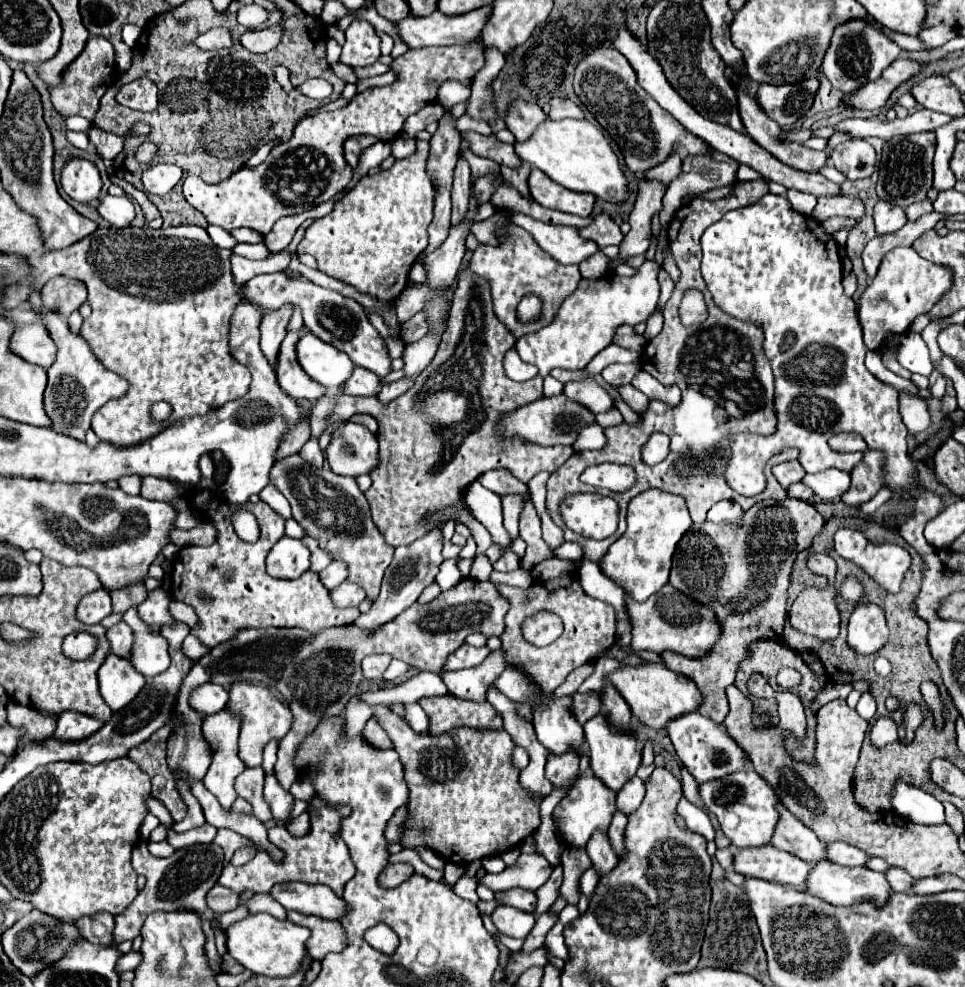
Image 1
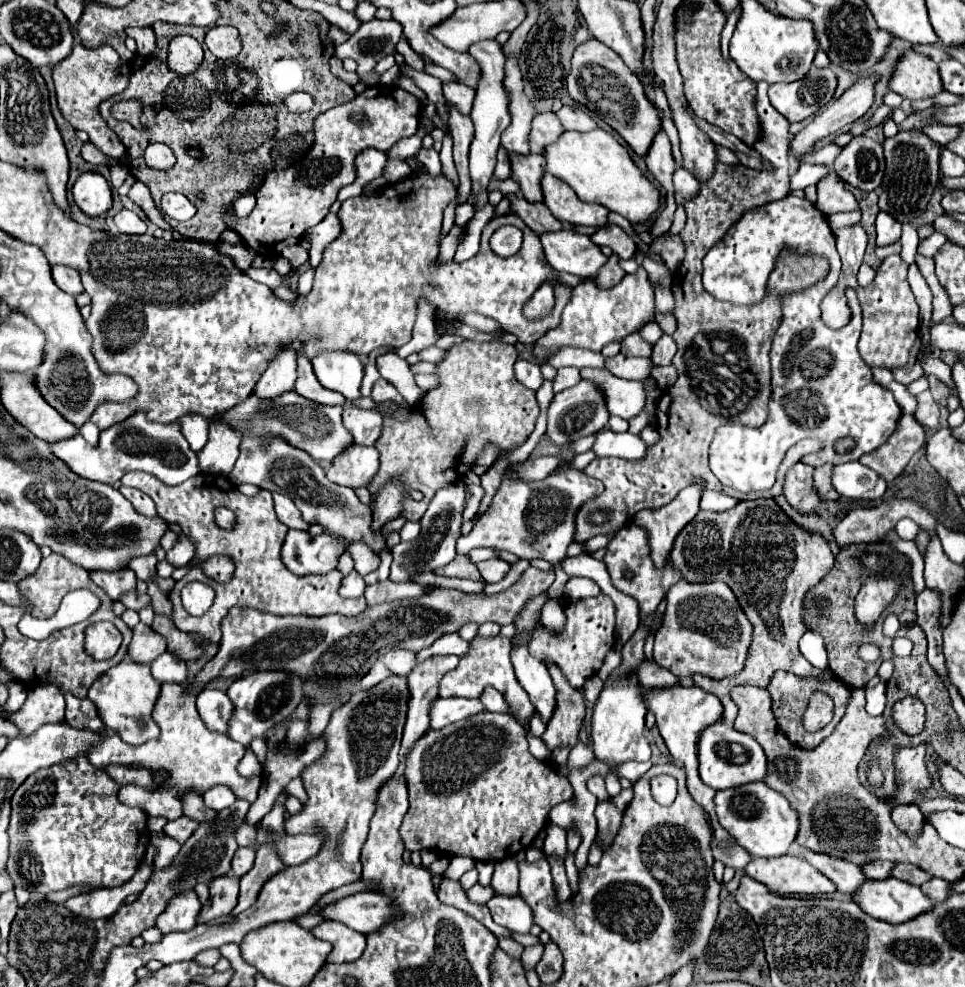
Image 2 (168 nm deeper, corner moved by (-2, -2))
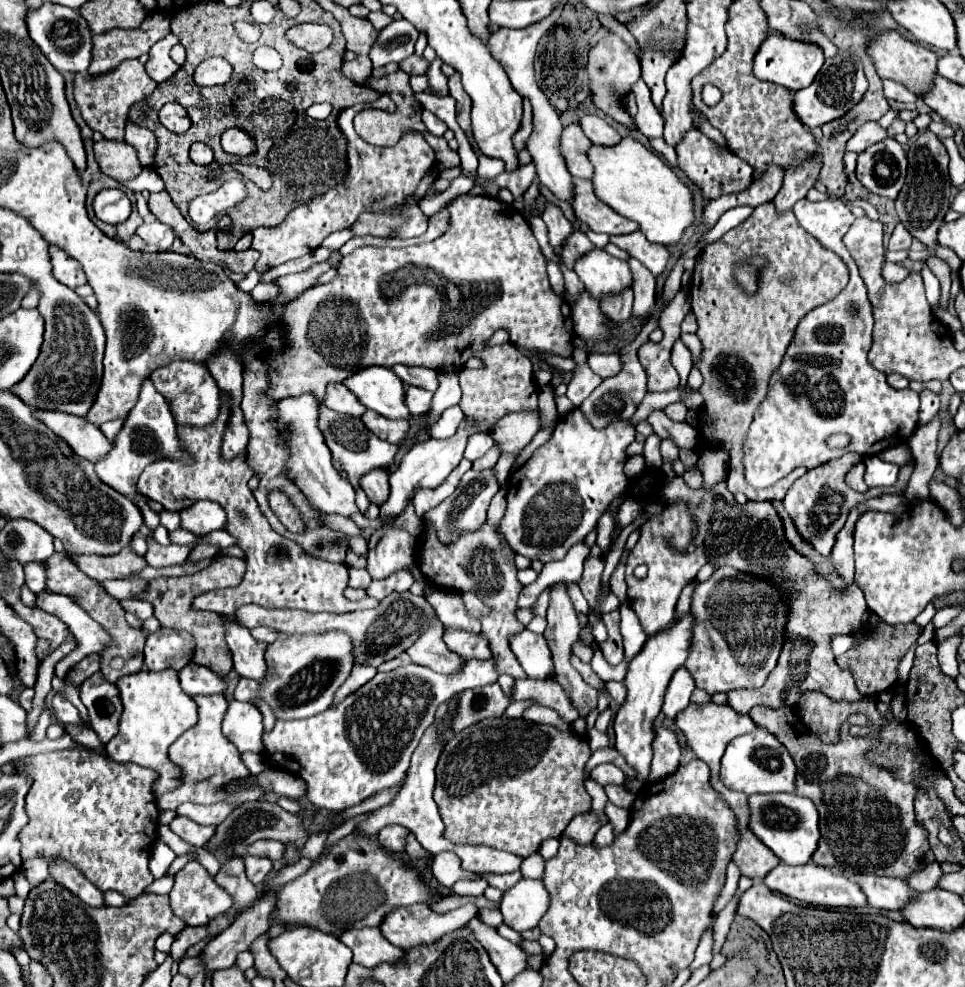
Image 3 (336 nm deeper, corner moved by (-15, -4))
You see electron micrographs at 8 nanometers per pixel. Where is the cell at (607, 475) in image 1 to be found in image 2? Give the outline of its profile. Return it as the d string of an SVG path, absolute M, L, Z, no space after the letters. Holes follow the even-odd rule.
M543 435L529 459L537 459L541 455L559 457L559 467L549 473L543 481L521 481L517 477L511 477L511 473L521 463L511 463L489 509L481 515L469 535L459 537L457 553L469 553L475 547L493 547L497 551L515 553L517 557L527 561L545 559L549 563L557 563L567 557L567 547L573 543L575 535L577 511L585 501L603 493L603 483L585 475L579 469L567 467L567 463L575 457L571 443L555 445L549 441L547 435Z

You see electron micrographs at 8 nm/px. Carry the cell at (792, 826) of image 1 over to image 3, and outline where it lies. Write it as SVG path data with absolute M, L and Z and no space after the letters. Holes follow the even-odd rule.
M856 875L856 883L864 891L868 905L874 909L898 911L912 897L912 889L902 879L878 877L878 875Z

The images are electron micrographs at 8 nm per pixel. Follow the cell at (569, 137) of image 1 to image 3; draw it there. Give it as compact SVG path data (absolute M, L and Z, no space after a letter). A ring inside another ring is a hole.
M632 137L620 139L616 147L590 147L588 159L594 167L592 185L596 197L618 211L622 217L640 225L640 231L648 241L660 245L678 243L682 231L692 225L692 191L680 181L680 177L652 151Z

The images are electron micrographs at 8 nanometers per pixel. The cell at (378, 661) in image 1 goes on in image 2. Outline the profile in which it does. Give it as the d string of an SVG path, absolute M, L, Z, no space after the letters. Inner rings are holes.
M393 649L383 657L385 667L391 673L399 673L399 675L409 675L411 669L415 667L415 657L417 653L413 651L405 651L405 649Z

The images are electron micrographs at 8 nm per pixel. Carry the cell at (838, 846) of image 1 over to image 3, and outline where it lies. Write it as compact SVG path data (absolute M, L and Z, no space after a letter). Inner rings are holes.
M934 861L934 863L928 863L922 871L914 871L912 875L906 877L906 883L914 889L914 891L928 891L932 887L936 887L936 881L942 877L942 869L940 865Z

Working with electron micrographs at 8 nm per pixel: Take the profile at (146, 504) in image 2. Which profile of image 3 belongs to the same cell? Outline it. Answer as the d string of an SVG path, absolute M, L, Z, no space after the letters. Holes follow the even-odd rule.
M166 509L160 511L160 525L164 525L166 529L178 529L180 527L180 515L178 513L170 513Z

